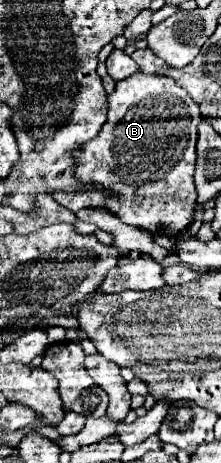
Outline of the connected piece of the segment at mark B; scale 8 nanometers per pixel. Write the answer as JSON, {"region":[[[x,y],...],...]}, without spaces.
{"region":[[[138,71],[132,79],[116,83],[112,95],[108,95],[108,121],[102,125],[98,137],[80,145],[74,157],[74,177],[82,185],[96,185],[96,191],[54,191],[54,199],[72,213],[84,207],[102,207],[126,225],[134,225],[152,235],[178,237],[194,223],[196,211],[196,127],[202,121],[198,103],[172,79],[162,75],[148,75]]]}

